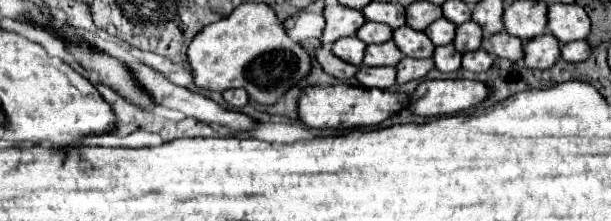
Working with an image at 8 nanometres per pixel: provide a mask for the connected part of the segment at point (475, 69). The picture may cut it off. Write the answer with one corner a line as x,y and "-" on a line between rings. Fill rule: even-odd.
480,47
472,53
464,53
462,55
462,69
468,69
472,73
482,73
482,71
488,71
492,67
492,57

